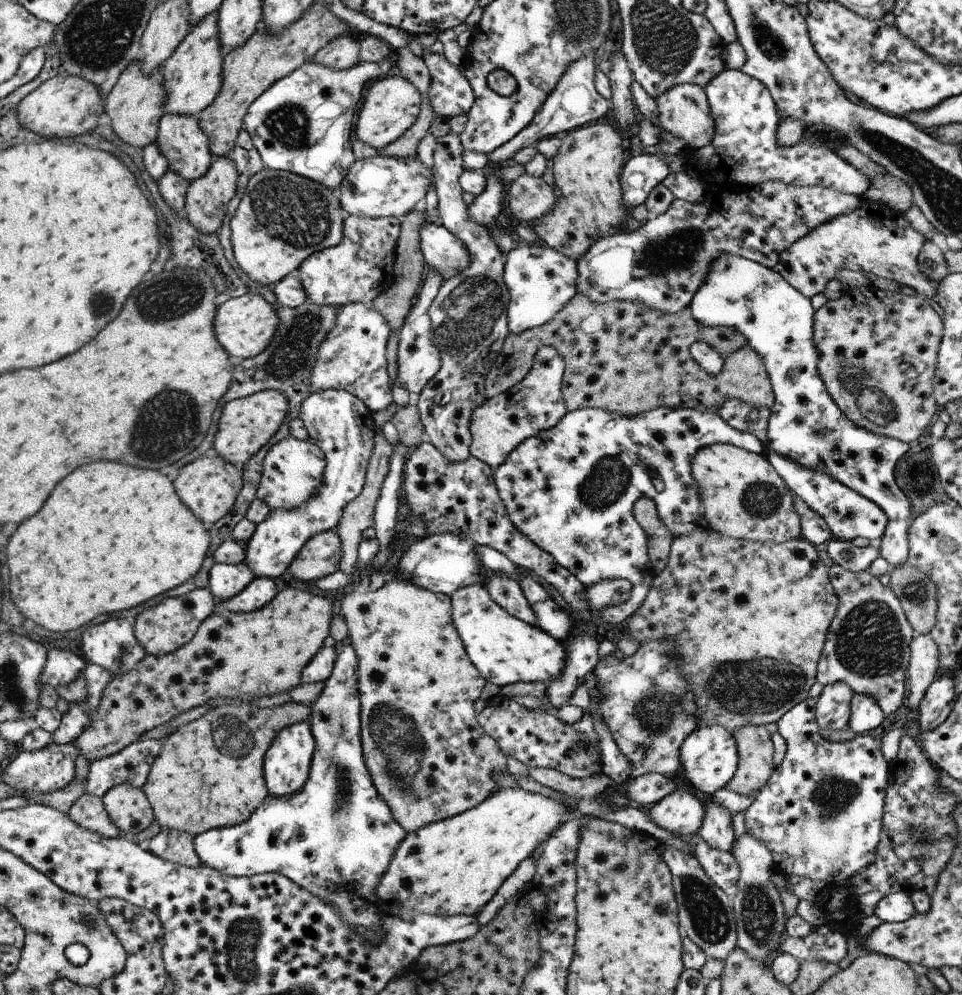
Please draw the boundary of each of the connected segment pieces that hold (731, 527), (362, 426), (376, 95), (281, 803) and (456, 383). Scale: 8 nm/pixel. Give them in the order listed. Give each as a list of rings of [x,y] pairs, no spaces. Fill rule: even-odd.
[[[716,443],[707,447],[702,447],[694,456],[694,478],[698,478],[698,490],[702,490],[701,508],[705,514],[706,520],[709,522],[709,530],[718,531],[722,536],[732,537],[733,539],[751,540],[751,541],[770,541],[775,543],[785,543],[786,541],[797,539],[801,536],[801,518],[794,506],[793,492],[790,487],[784,482],[784,479],[778,474],[778,471],[770,464],[767,459],[766,452],[753,453],[746,448],[740,448],[733,444]]]
[[[322,389],[304,400],[299,413],[309,440],[321,447],[325,454],[325,480],[321,490],[300,509],[270,511],[269,517],[257,524],[252,540],[244,545],[243,560],[255,578],[264,577],[273,581],[286,578],[289,566],[305,542],[313,534],[335,528],[341,520],[342,509],[361,493],[368,476],[377,428],[372,418],[374,412],[357,395],[344,389]]]
[[[388,76],[374,81],[363,96],[364,105],[358,117],[355,136],[368,145],[370,152],[382,150],[397,141],[416,124],[420,116],[420,102],[423,102],[421,93],[409,79],[402,76]]]
[[[352,645],[345,646],[337,657],[331,677],[325,682],[325,689],[310,706],[308,723],[314,726],[313,737],[318,738],[318,750],[313,754],[314,774],[309,774],[306,786],[289,797],[266,797],[248,821],[233,827],[210,829],[193,837],[193,845],[202,864],[231,877],[275,872],[294,878],[298,886],[310,890],[310,894],[322,898],[324,902],[330,902],[350,928],[364,928],[362,932],[356,930],[356,934],[368,942],[376,943],[377,948],[383,934],[381,923],[386,907],[376,896],[376,886],[379,886],[396,849],[408,832],[394,818],[389,803],[379,795],[364,764],[357,668],[355,648]]]
[[[449,132],[436,140],[432,156],[432,188],[439,200],[438,223],[464,242],[471,254],[471,263],[464,272],[442,283],[427,310],[433,341],[439,349],[441,367],[416,399],[427,441],[450,462],[461,463],[471,455],[469,448],[473,435],[469,424],[473,410],[488,400],[485,382],[510,333],[507,325],[509,290],[504,284],[504,264],[508,254],[500,250],[489,235],[488,228],[469,219],[468,206],[462,201],[464,190],[460,183],[464,172],[464,147],[460,136]]]

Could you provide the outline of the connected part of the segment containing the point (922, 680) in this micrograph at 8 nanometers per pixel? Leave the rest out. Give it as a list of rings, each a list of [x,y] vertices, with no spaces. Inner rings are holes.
[[[929,634],[915,637],[911,642],[906,682],[906,704],[911,709],[918,708],[927,688],[940,674],[937,644]]]

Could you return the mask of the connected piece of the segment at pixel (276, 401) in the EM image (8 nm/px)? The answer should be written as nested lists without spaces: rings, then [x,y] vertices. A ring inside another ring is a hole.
[[[263,390],[228,402],[223,410],[224,412],[221,412],[222,415],[218,423],[218,432],[215,435],[212,453],[220,455],[226,462],[245,465],[246,462],[256,456],[262,446],[268,443],[270,438],[282,426],[282,421],[286,418],[288,412],[288,399],[278,390]]]

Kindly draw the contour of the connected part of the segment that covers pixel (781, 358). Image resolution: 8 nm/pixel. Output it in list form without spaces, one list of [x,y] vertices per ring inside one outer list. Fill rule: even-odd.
[[[722,253],[709,266],[709,273],[688,308],[702,327],[735,328],[762,357],[775,394],[767,428],[766,450],[781,454],[807,469],[823,472],[877,504],[888,517],[884,534],[877,543],[880,548],[879,556],[895,567],[911,561],[907,539],[911,504],[895,479],[897,462],[910,450],[910,445],[860,428],[838,408],[817,371],[819,356],[813,341],[815,311],[810,305],[810,299],[786,282],[778,271],[746,257]]]

